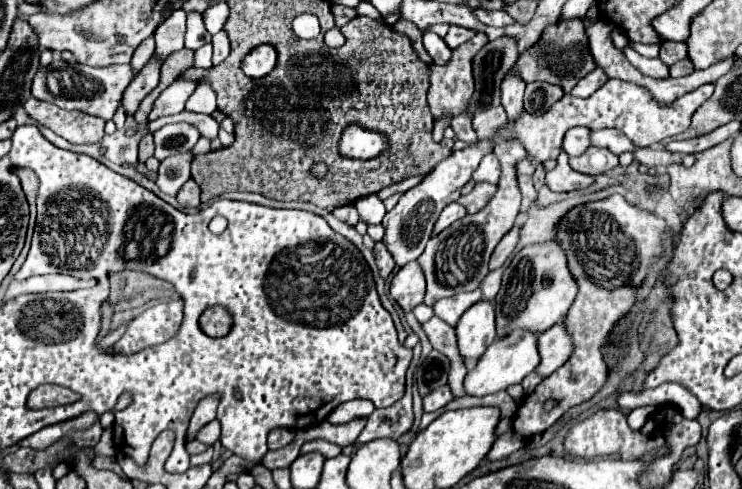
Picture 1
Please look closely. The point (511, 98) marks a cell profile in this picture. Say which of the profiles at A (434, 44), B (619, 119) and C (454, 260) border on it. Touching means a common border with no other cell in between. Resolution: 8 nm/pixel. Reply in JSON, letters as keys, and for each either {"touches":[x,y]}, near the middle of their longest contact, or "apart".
{"A":"apart","B":{"touches":[518,117]},"C":{"touches":[505,112]}}

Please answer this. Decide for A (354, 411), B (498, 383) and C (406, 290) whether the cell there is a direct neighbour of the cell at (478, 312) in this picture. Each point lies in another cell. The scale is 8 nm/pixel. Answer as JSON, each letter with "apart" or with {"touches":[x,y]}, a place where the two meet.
{"A":"apart","B":{"touches":[485,350]},"C":"apart"}

